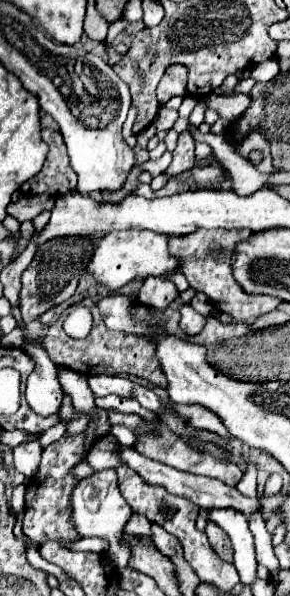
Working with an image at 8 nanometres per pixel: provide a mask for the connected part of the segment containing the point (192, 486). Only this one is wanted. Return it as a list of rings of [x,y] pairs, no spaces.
[[[131,447],[121,449],[121,461],[127,463],[131,469],[135,469],[147,483],[161,485],[161,487],[165,487],[173,495],[183,495],[183,497],[191,499],[195,505],[199,505],[201,509],[235,509],[235,511],[241,511],[247,519],[251,519],[253,513],[261,511],[259,499],[249,499],[249,497],[241,495],[235,487],[229,487],[229,485],[225,485],[219,479],[203,477],[203,475],[193,475],[193,473],[187,473],[187,471],[179,471],[175,467],[169,467],[169,465],[161,463],[161,461],[149,459],[143,453],[139,453],[137,449],[131,449]]]

